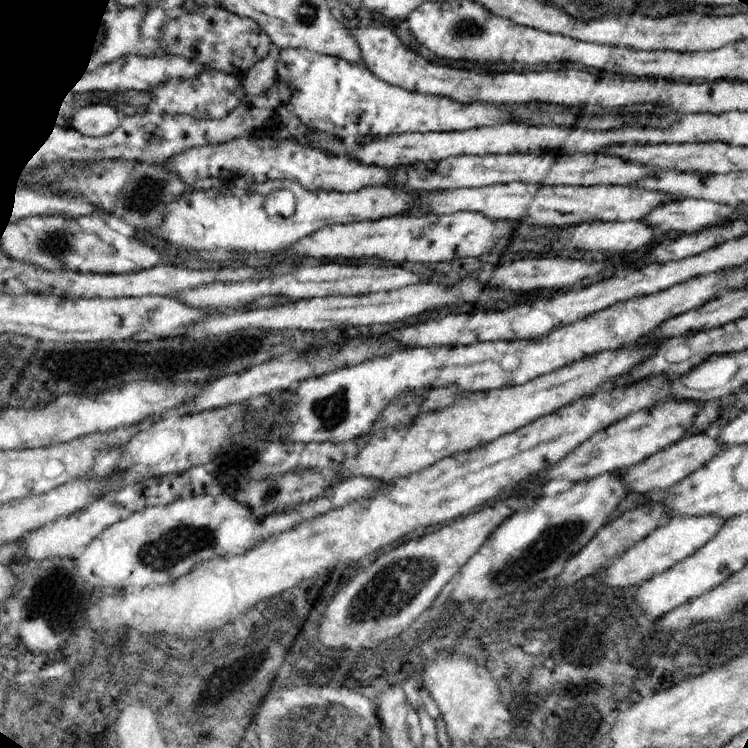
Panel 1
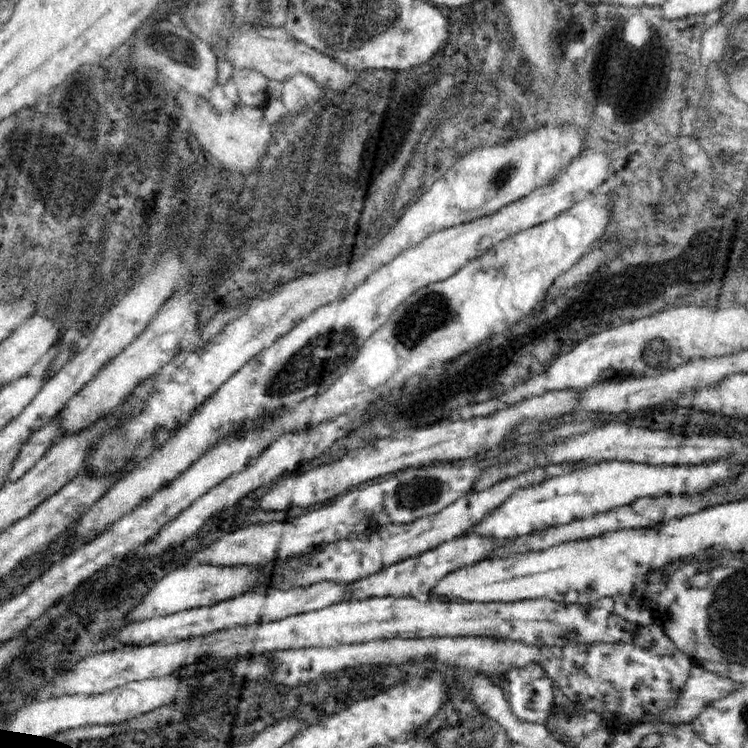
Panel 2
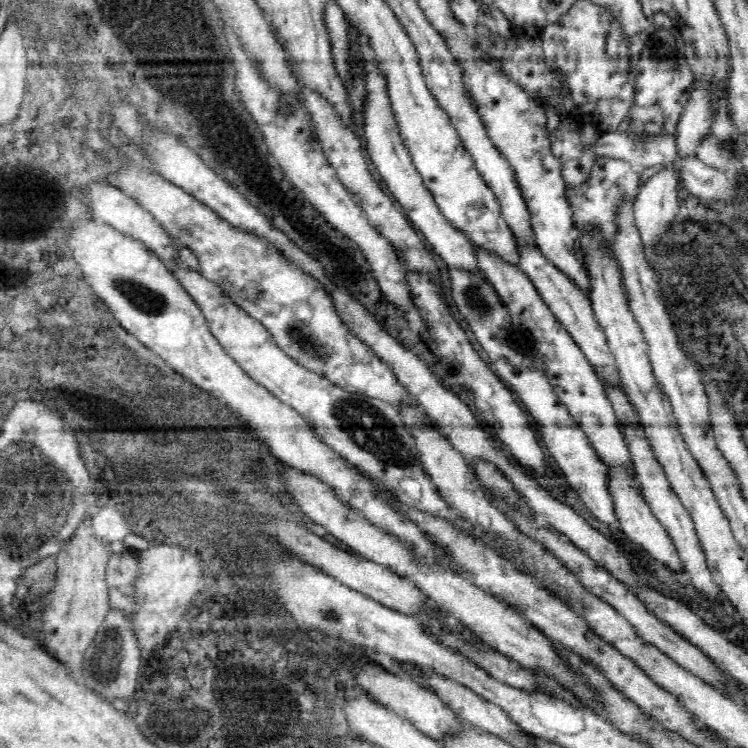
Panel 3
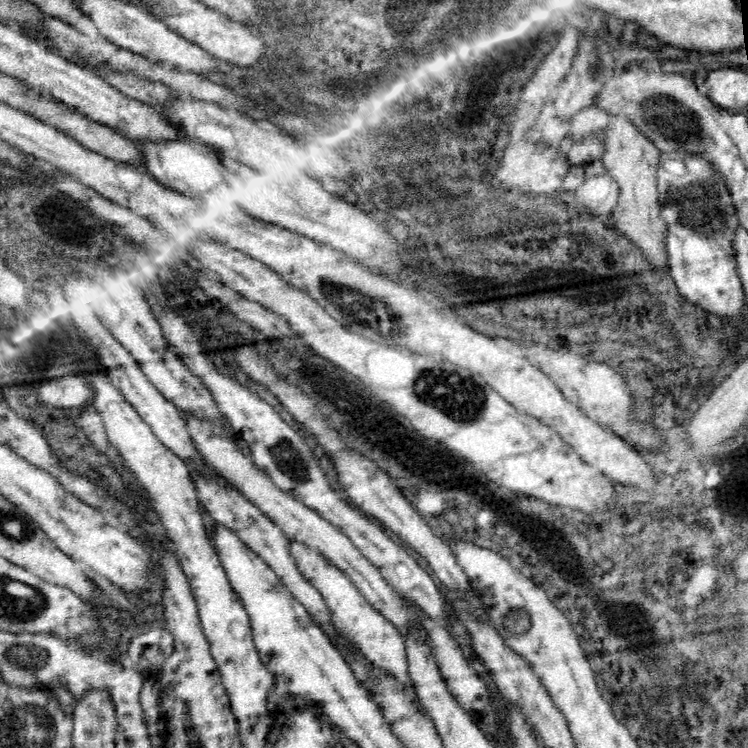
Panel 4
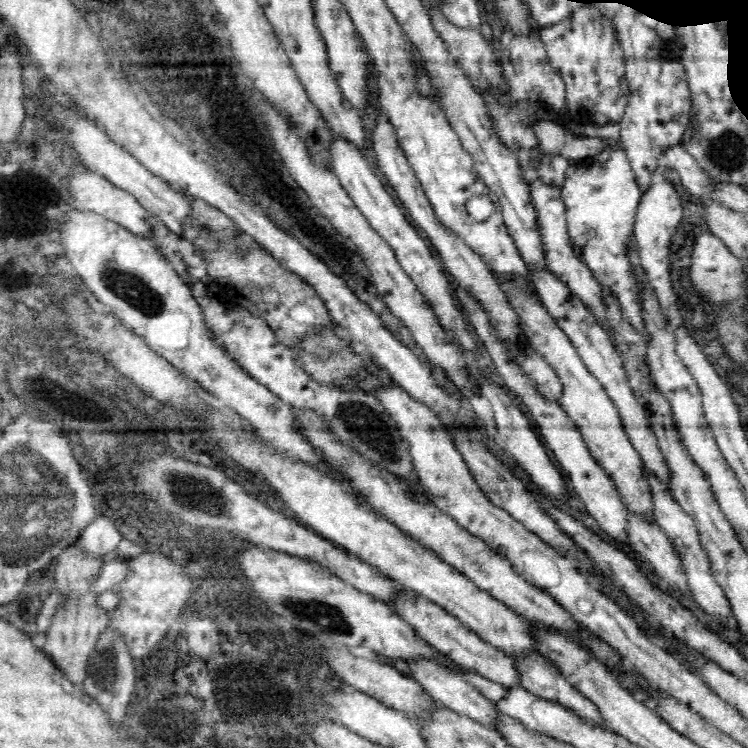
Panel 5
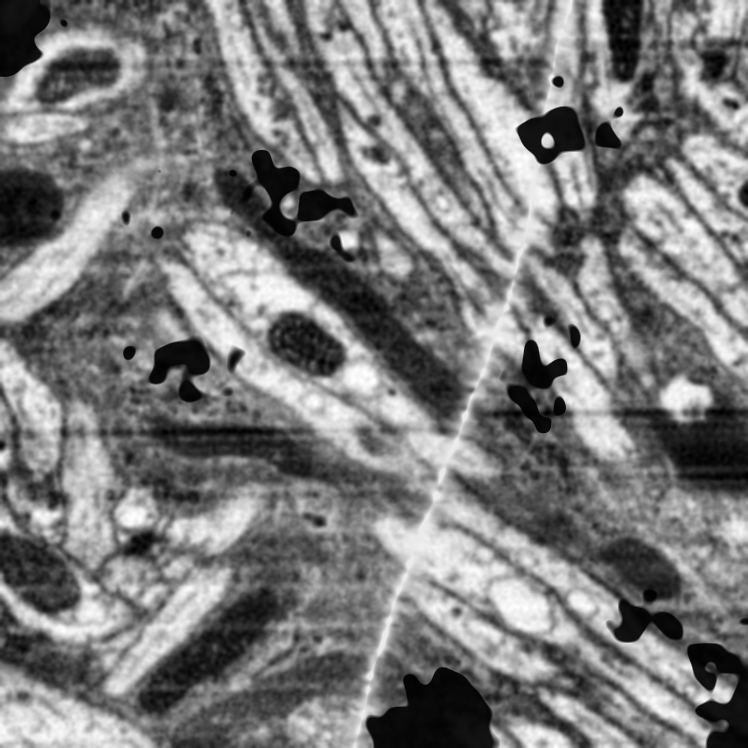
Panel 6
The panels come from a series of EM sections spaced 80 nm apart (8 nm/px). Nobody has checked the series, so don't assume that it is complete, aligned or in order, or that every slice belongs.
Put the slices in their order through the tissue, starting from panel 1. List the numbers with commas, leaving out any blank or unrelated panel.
1, 5, 3, 2, 4, 6

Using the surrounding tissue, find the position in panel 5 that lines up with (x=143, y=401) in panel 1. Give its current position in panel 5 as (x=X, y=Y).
(x=239, y=185)

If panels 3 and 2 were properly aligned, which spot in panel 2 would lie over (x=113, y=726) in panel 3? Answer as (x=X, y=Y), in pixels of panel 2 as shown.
(x=98, y=33)

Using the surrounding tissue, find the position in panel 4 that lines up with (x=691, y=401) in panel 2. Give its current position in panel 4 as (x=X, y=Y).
(x=485, y=671)

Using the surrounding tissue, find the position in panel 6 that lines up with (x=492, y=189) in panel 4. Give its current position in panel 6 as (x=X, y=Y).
(x=231, y=542)

